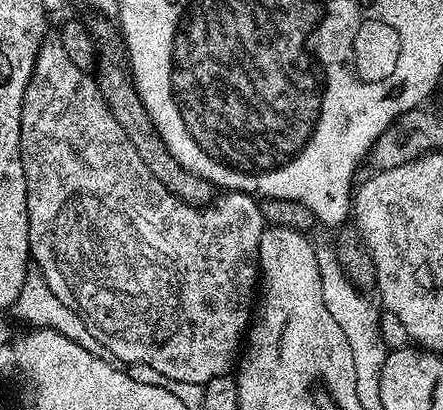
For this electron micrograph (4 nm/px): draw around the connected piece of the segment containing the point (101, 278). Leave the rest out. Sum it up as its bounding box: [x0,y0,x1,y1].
[20,37,266,385]

